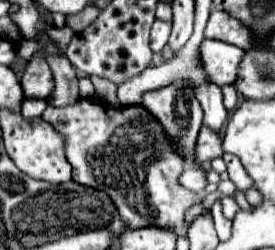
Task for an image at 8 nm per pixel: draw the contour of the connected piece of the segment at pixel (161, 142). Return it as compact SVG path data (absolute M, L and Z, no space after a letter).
M80 98L76 104L70 104L66 108L48 106L42 118L64 138L66 160L72 164L72 180L106 192L130 228L160 226L160 228L174 228L176 234L186 234L184 212L192 204L200 202L200 196L186 190L178 182L186 164L184 156L180 154L180 150L176 150L176 144L164 134L164 128L156 124L156 118L152 118L152 114L144 110L144 106L138 104L138 106L112 108L104 106L104 102Z

